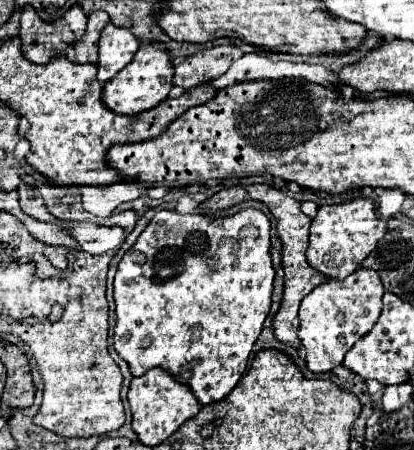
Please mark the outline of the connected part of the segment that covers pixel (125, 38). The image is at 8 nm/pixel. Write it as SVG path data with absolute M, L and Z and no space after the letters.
M109 23L99 39L99 63L97 63L97 81L107 83L113 79L125 65L133 61L133 55L139 49L137 37L123 27Z

